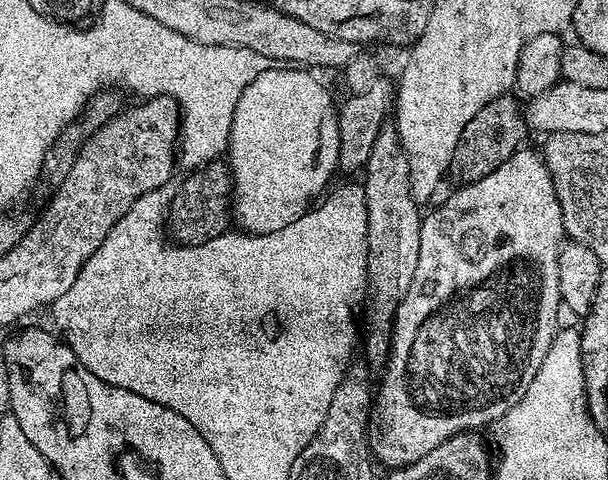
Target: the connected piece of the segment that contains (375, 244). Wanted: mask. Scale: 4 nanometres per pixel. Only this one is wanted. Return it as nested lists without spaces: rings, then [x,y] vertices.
[[[386,127],[379,131],[375,147],[363,170],[365,176],[365,242],[369,248],[367,255],[367,304],[365,309],[365,329],[363,325],[363,345],[365,357],[370,370],[381,371],[389,363],[389,352],[393,346],[393,321],[397,318],[407,291],[411,291],[411,279],[415,279],[415,266],[419,263],[419,231],[423,220],[422,210],[417,210],[415,194],[409,186],[409,156],[401,146],[401,135],[396,128]]]

